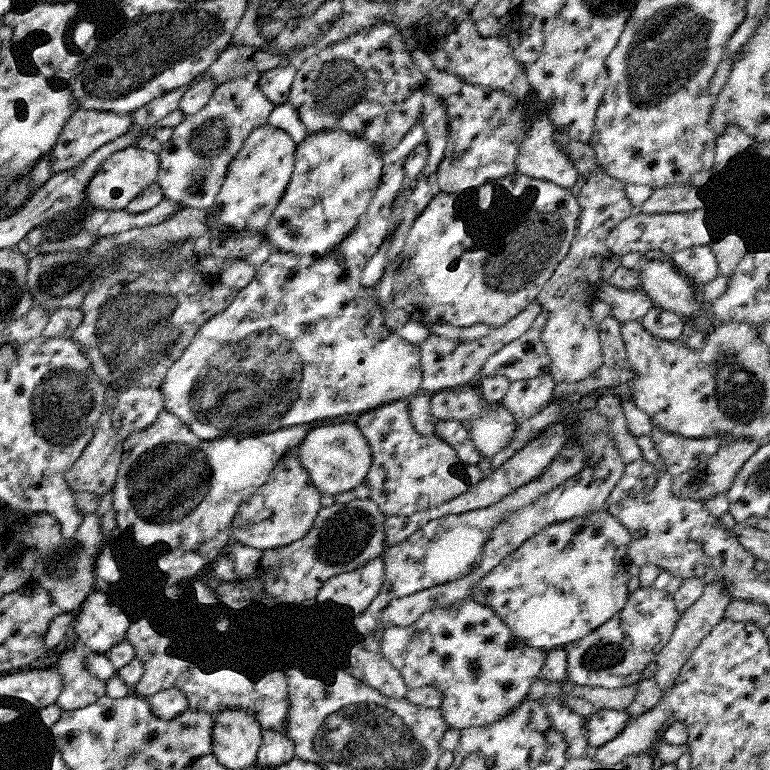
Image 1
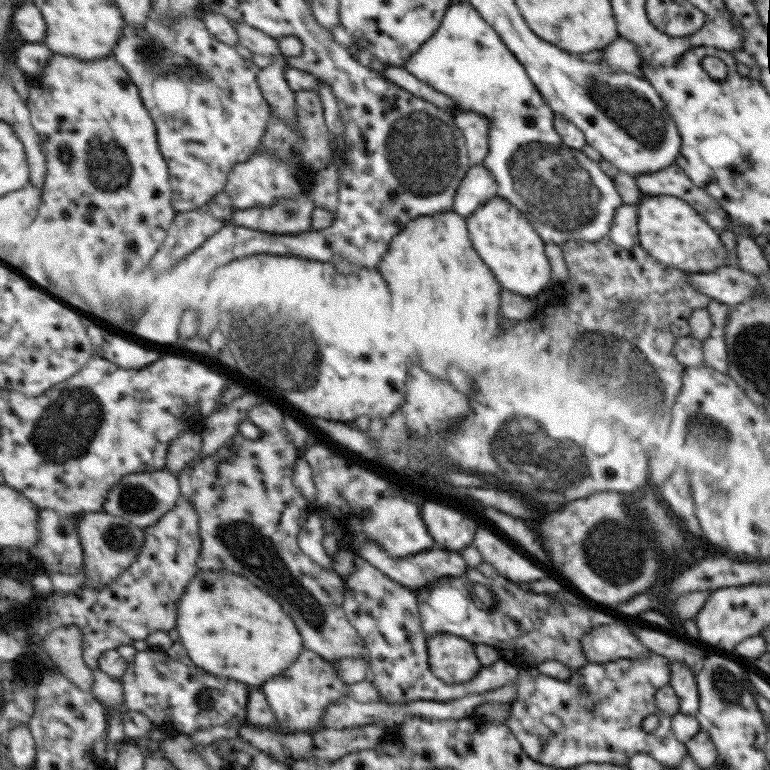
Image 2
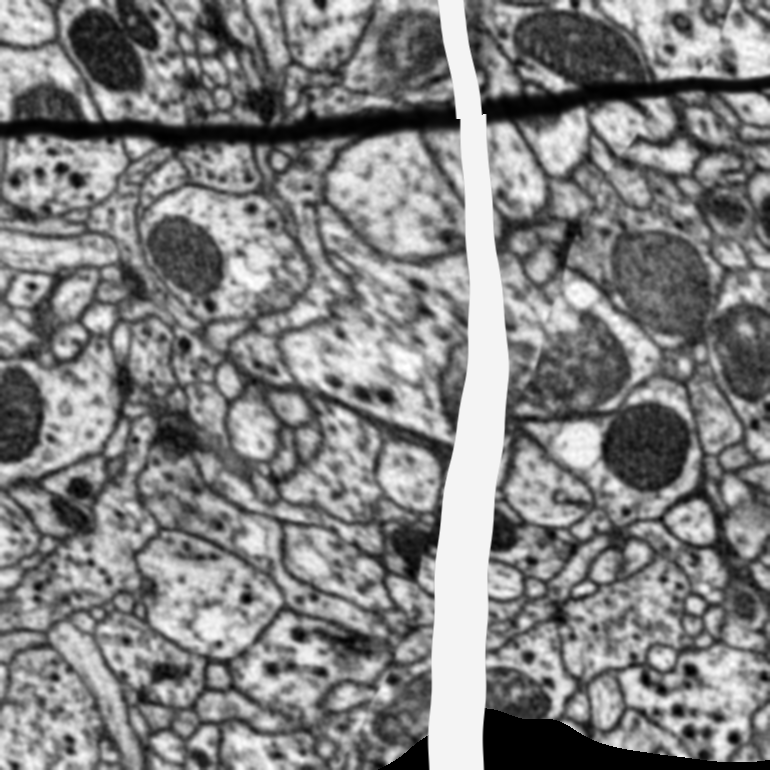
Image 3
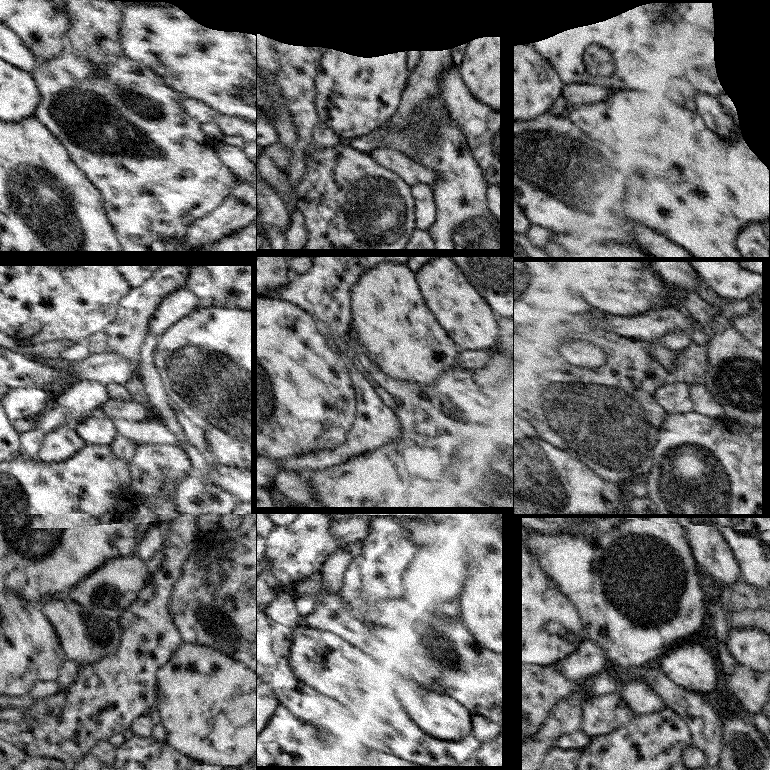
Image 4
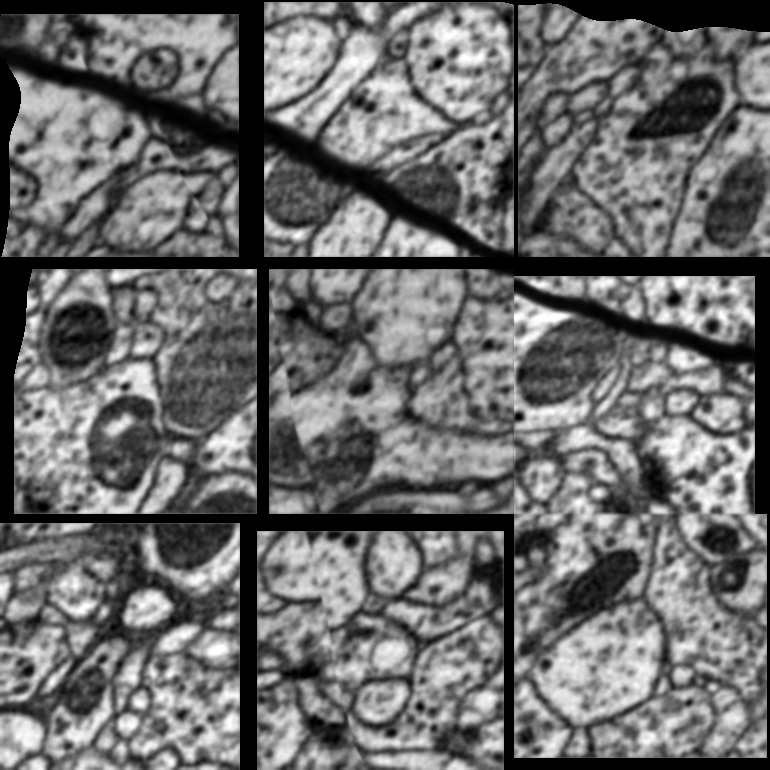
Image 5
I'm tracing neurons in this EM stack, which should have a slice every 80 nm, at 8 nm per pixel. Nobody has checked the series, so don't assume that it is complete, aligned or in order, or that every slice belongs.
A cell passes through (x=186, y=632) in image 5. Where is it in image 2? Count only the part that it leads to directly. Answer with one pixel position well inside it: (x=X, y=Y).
(x=726, y=709)

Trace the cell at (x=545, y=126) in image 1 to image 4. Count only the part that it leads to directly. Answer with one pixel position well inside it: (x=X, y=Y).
(x=180, y=304)

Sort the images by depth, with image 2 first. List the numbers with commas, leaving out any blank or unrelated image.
2, 5, 4, 3, 1

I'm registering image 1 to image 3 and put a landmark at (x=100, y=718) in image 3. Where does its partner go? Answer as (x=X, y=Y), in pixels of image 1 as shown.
(x=680, y=696)

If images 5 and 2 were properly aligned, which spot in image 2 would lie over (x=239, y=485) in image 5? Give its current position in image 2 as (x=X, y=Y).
(x=604, y=505)

